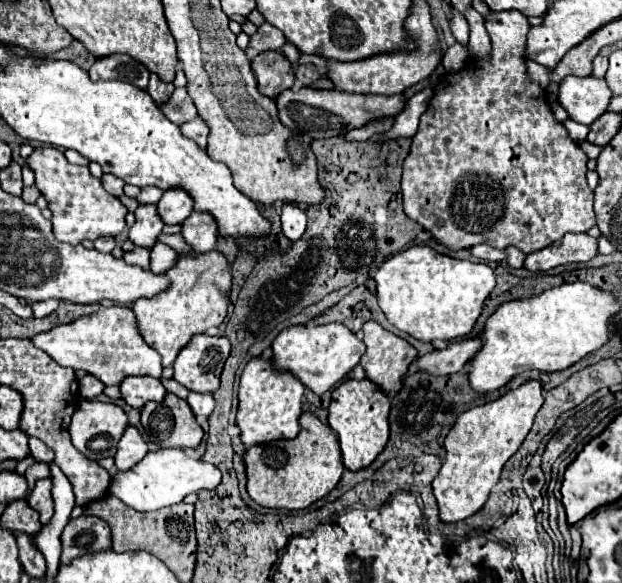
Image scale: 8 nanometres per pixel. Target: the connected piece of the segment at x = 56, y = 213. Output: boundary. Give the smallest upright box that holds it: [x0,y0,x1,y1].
[26,147,128,245]

